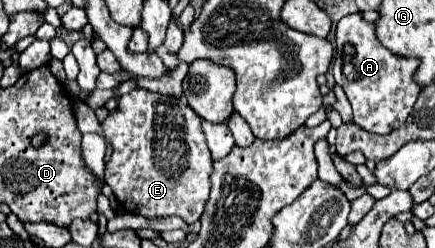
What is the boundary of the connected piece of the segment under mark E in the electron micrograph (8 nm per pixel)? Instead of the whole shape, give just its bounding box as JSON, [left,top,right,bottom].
[101,87,213,223]

